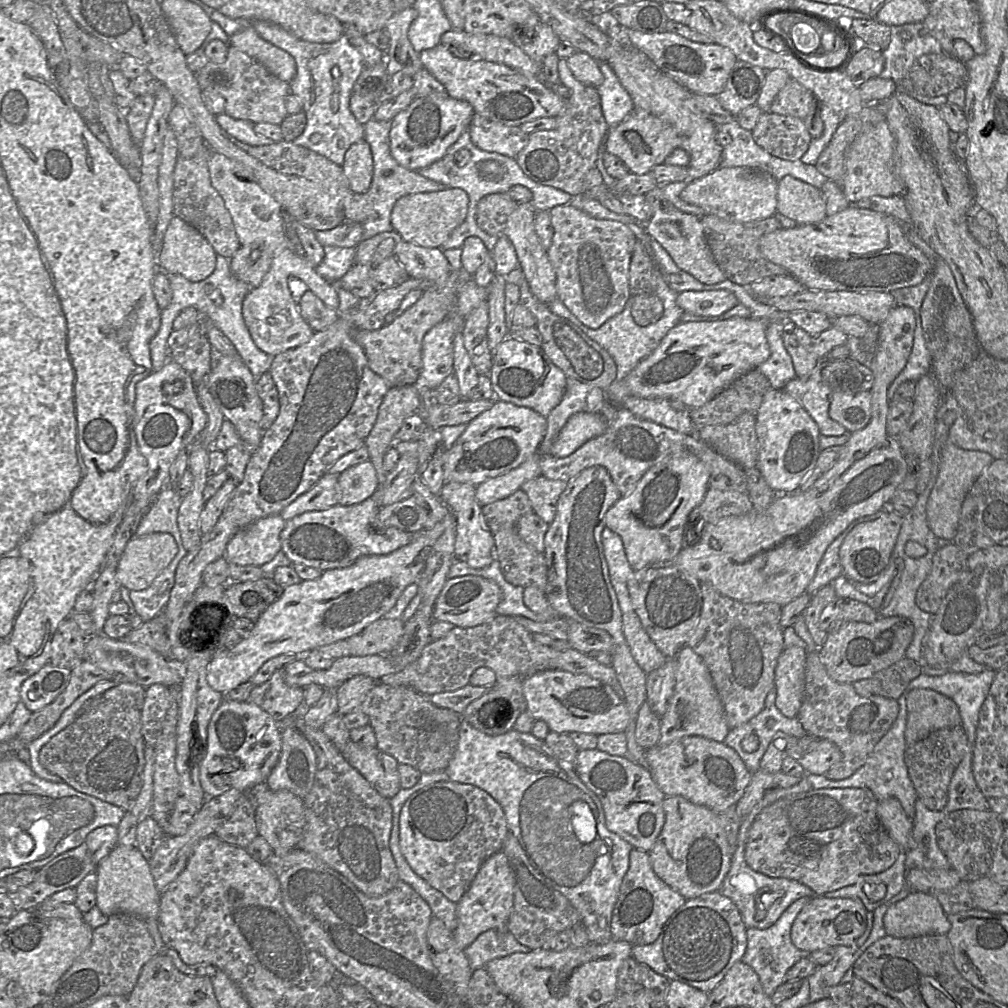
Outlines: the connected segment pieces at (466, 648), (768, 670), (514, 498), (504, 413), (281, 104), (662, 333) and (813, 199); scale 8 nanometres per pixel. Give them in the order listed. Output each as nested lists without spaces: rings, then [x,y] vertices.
[[[497,615],[491,621],[471,628],[455,626],[445,637],[430,641],[416,661],[400,671],[381,677],[378,681],[431,695],[460,689],[470,683],[475,670],[480,667],[490,668],[496,674],[495,684],[486,694],[471,702],[461,716],[476,729],[493,736],[514,729],[517,718],[526,711],[523,682],[538,671],[563,670],[589,675],[608,685],[618,682],[612,666],[603,665],[573,648],[558,651],[551,646],[539,644],[532,635],[514,616]]]
[[[709,583],[700,584],[703,604],[689,646],[707,666],[720,698],[729,729],[739,727],[761,712],[768,692],[774,688],[775,668],[784,647],[784,628],[780,625],[782,606],[773,602],[744,603],[720,594]]]
[[[521,489],[505,499],[482,506],[486,526],[495,541],[495,559],[499,561],[505,579],[515,586],[523,588],[535,586],[545,593],[548,581],[548,567],[545,555],[526,543],[517,530],[519,519],[532,511],[529,498]]]
[[[495,398],[490,409],[467,424],[450,449],[442,448],[444,483],[468,483],[477,487],[490,478],[509,472],[538,452],[546,429],[546,418],[538,412]]]
[[[229,45],[226,60],[215,64],[209,62],[196,73],[202,90],[214,92],[225,100],[225,114],[253,124],[271,123],[280,125],[288,115],[286,98],[291,93],[289,83],[271,74],[261,63],[244,52]]]
[[[637,223],[637,225],[631,225],[629,227],[636,234],[637,240],[643,242],[644,246],[650,252],[650,255],[652,256],[658,268],[656,296],[658,297],[658,299],[660,299],[660,301],[662,301],[664,306],[663,316],[660,320],[658,320],[656,323],[644,327],[637,325],[631,315],[631,298],[629,298],[624,310],[621,313],[605,322],[601,327],[592,329],[585,326],[559,298],[556,298],[555,300],[547,304],[549,309],[554,314],[570,320],[585,334],[587,334],[593,341],[597,342],[601,347],[607,350],[607,352],[612,356],[617,365],[617,375],[615,381],[620,381],[625,378],[639,364],[641,360],[650,355],[658,347],[658,345],[668,334],[668,332],[680,322],[717,321],[726,320],[732,317],[751,317],[750,310],[740,303],[738,303],[735,307],[720,316],[698,316],[688,312],[684,312],[684,310],[680,308],[676,303],[678,293],[672,290],[667,285],[666,277],[670,274],[678,274],[679,276],[681,276],[682,283],[680,284],[680,290],[702,291],[704,289],[704,285],[696,280],[689,273],[681,270],[675,264],[669,253],[661,246],[661,244],[645,232],[644,225],[641,225],[641,223]]]
[[[792,176],[777,184],[777,213],[798,225],[817,223],[826,217],[826,202],[821,189]]]

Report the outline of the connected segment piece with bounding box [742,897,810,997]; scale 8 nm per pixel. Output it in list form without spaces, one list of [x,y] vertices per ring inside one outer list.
[[[802,897],[794,901],[770,927],[765,929],[747,928],[747,947],[742,961],[749,965],[758,975],[763,991],[769,997],[785,980],[787,971],[800,959],[809,955],[798,949],[791,941],[790,932],[792,924],[807,904],[810,897]]]

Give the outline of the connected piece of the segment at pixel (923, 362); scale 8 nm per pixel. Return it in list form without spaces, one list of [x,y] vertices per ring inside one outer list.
[[[916,319],[914,341],[907,364],[888,389],[890,402],[893,400],[896,390],[903,382],[917,382],[922,376],[931,371],[931,366],[932,356],[926,347],[922,323],[919,322],[919,319]]]

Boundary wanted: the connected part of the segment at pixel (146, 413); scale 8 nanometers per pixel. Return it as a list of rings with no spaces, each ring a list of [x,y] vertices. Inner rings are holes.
[[[170,356],[161,370],[152,371],[136,384],[134,408],[137,446],[147,458],[148,468],[135,485],[131,507],[146,511],[161,489],[167,485],[170,467],[179,453],[187,450],[205,428],[207,416],[198,402],[190,375]]]

